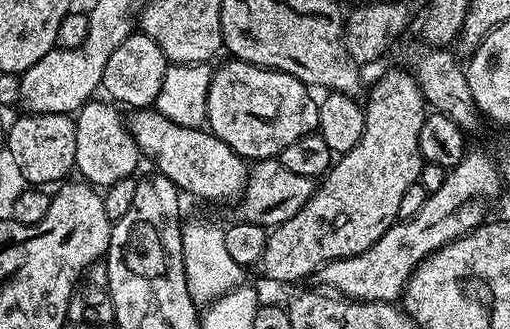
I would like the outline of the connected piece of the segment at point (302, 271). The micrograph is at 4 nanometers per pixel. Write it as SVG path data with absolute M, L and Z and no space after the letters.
M397 68L390 70L370 90L370 99L364 102L366 130L353 148L345 151L342 158L333 163L315 189L314 195L292 216L292 220L284 220L284 224L273 227L266 235L264 254L260 256L256 270L270 282L298 282L301 278L317 275L323 266L332 260L340 260L348 256L356 256L388 228L399 221L400 200L404 192L412 188L412 184L422 176L424 159L420 152L420 128L424 128L428 107L418 82L411 76L409 70Z

